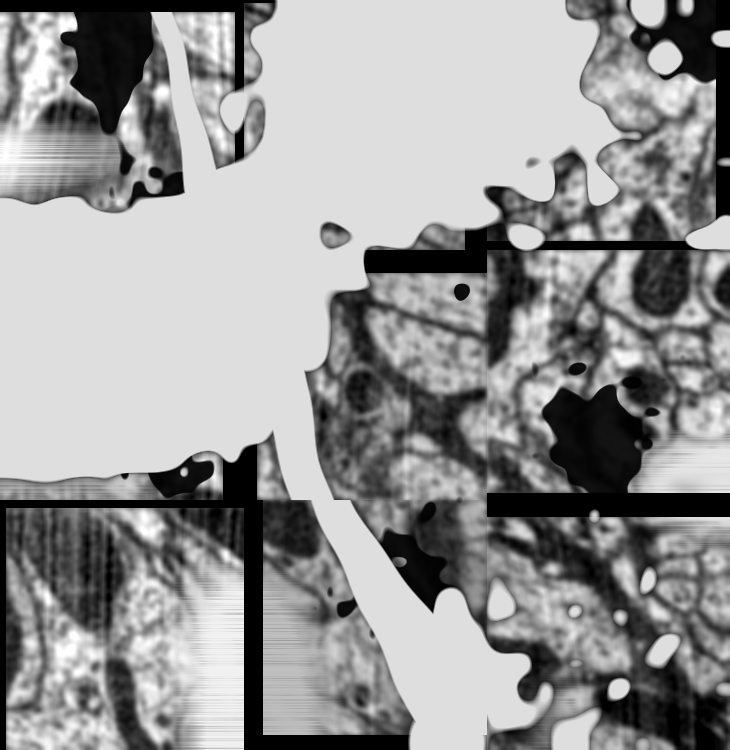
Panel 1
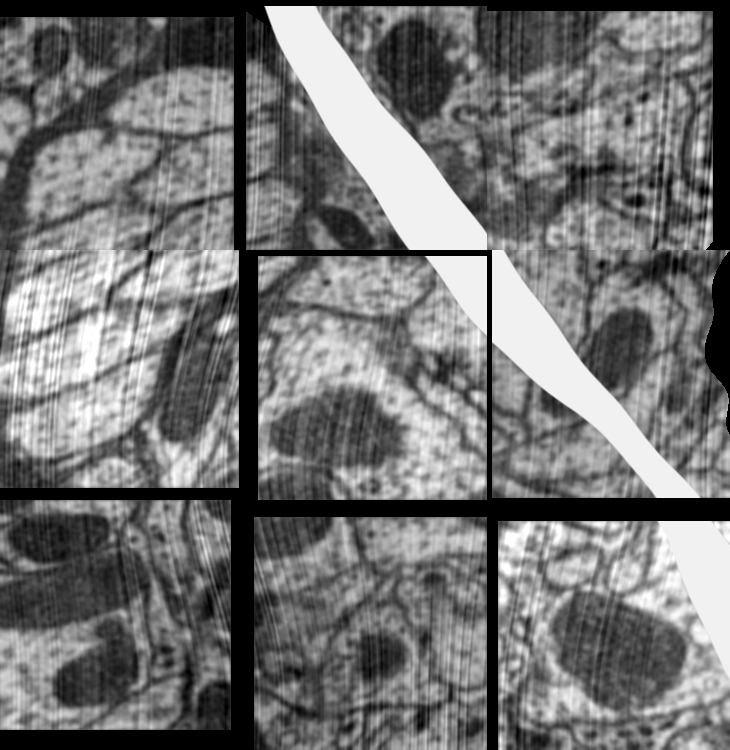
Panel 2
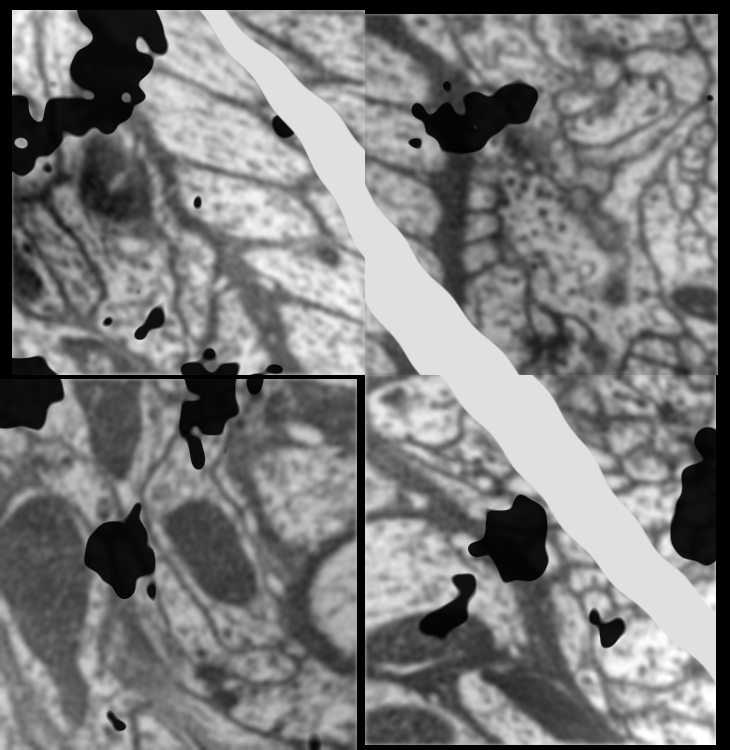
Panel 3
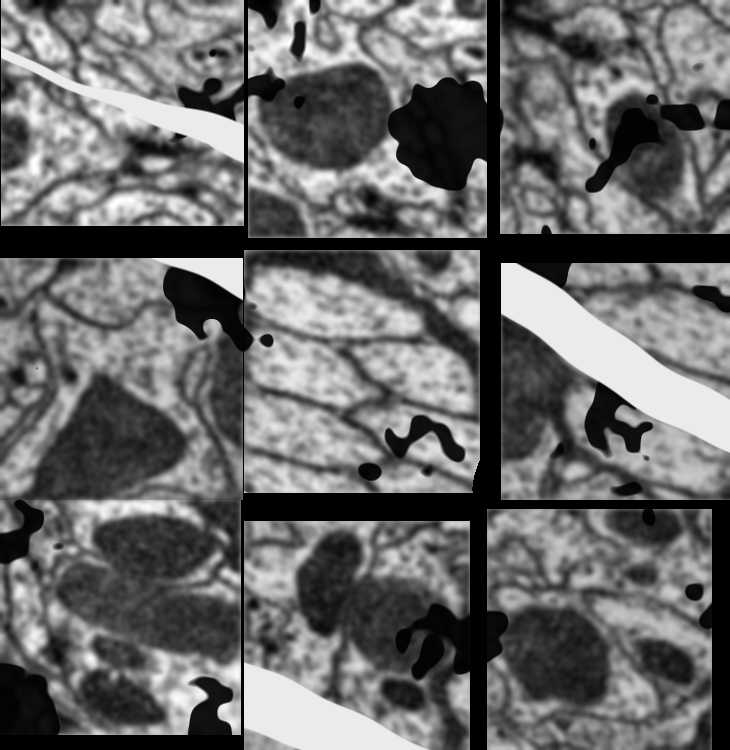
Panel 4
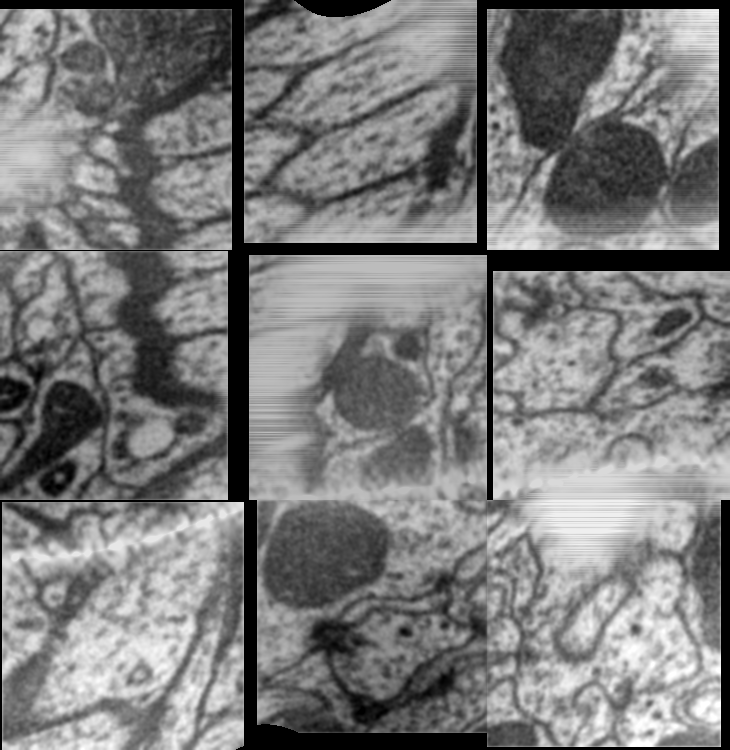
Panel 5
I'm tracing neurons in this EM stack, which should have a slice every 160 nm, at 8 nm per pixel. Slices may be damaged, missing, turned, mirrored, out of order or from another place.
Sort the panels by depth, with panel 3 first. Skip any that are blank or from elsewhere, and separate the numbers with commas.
3, 1, 5, 2, 4

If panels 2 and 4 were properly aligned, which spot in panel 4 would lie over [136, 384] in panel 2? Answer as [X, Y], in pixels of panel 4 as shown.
[555, 401]

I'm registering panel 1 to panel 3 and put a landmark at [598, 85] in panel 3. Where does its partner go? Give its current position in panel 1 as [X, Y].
[599, 52]

